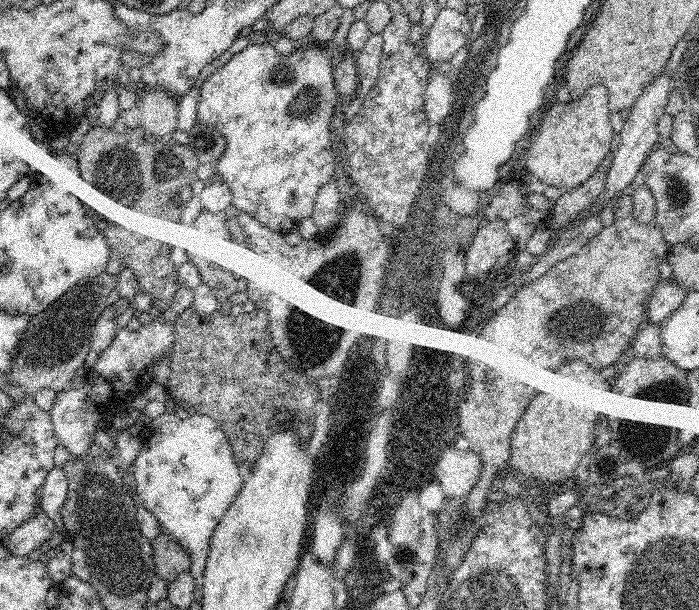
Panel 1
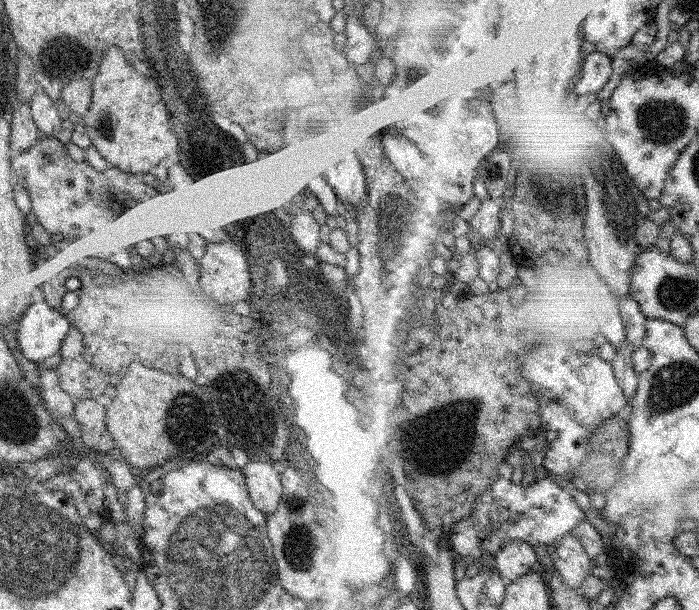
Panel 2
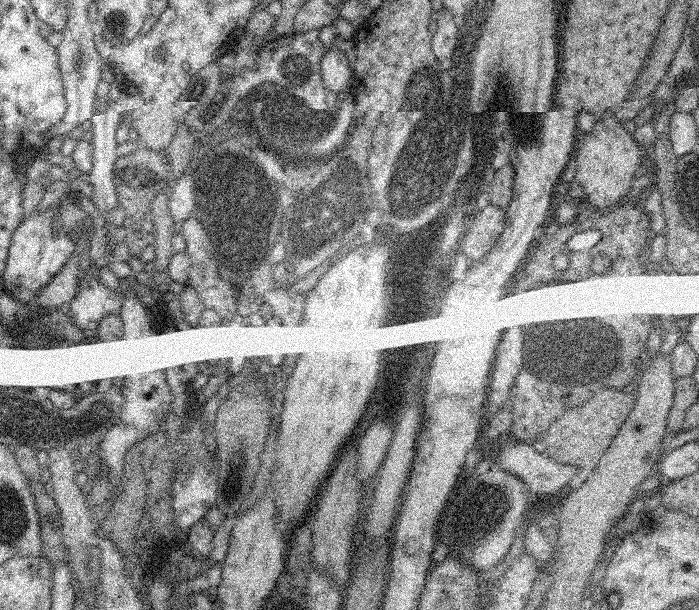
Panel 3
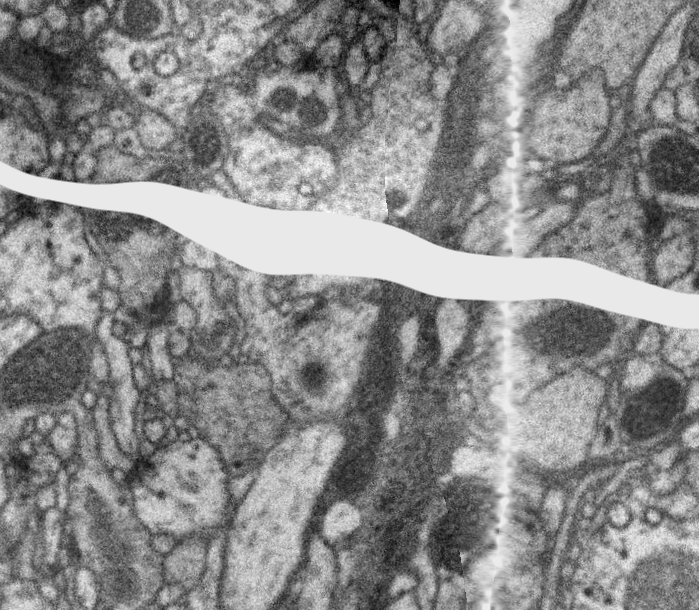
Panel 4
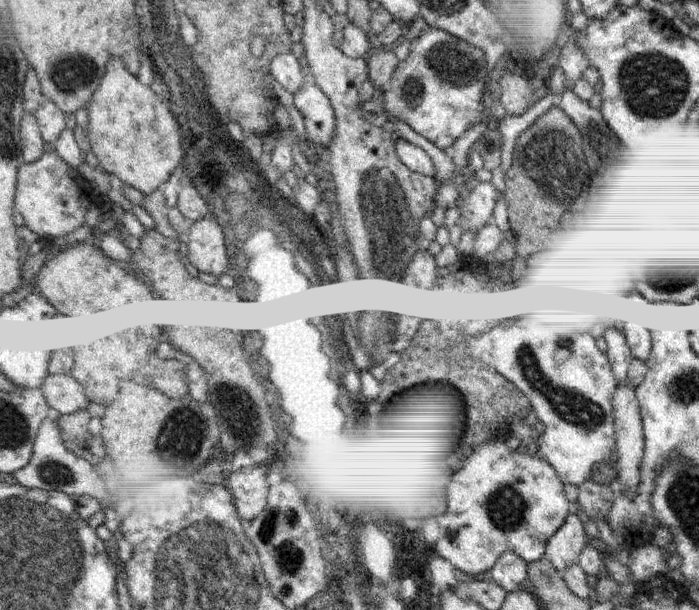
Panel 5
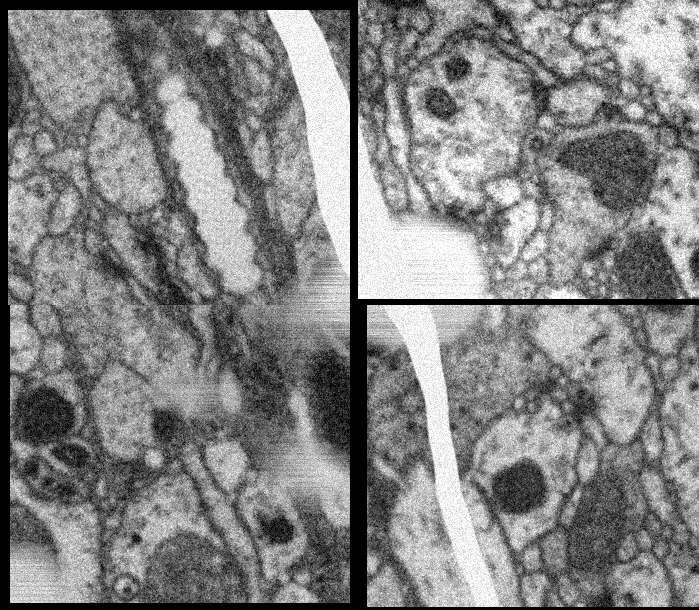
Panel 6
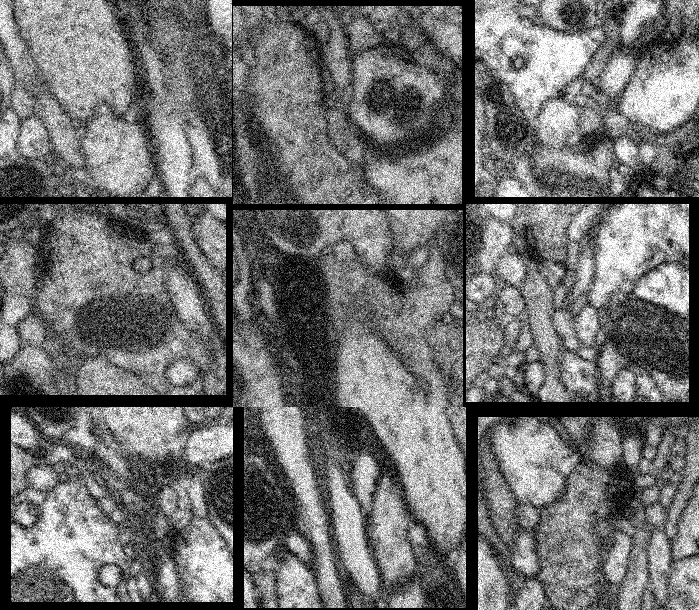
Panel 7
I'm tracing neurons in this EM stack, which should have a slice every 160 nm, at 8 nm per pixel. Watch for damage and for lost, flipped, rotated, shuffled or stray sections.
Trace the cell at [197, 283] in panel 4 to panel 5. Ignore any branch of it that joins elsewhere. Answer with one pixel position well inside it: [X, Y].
[477, 210]

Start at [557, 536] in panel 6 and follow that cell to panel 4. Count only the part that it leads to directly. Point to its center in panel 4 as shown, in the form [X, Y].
[185, 565]

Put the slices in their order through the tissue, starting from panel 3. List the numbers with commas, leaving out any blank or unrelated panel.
3, 7, 4, 1, 6, 5, 2

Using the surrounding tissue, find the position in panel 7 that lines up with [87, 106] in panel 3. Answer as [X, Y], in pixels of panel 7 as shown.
[605, 113]

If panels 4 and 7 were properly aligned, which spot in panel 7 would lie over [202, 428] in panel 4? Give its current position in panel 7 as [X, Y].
[481, 377]

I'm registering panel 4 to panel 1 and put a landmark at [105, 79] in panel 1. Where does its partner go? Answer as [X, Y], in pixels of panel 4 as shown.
[104, 97]

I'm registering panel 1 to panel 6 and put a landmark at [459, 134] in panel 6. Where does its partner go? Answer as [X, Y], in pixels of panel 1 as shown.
[276, 138]

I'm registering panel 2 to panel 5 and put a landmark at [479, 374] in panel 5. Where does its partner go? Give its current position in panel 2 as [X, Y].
[488, 391]

